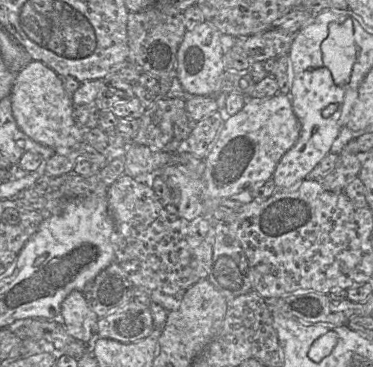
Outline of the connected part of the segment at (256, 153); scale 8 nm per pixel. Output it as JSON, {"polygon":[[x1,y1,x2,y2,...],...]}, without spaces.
{"polygon":[[278,93,269,98,247,98,243,108,235,115,225,115,222,130,210,153,204,159,202,176,189,171,181,164,168,164,161,177,174,193,174,204,181,218,192,220,205,215,205,201,229,198,252,185,271,179,283,155,297,142,301,134,300,123,293,111,290,95]]}

